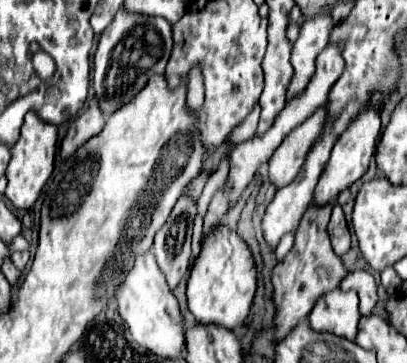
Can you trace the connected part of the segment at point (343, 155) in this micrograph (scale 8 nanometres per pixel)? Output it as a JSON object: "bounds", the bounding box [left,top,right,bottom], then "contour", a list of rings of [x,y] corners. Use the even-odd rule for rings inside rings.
{"bounds":[313,112,381,206],"contour":[[[365,112],[365,116],[357,116],[357,120],[337,138],[337,144],[333,146],[331,158],[325,164],[325,170],[317,182],[315,192],[313,192],[313,204],[325,206],[325,204],[337,200],[337,196],[343,190],[347,190],[351,184],[355,184],[365,174],[369,160],[375,152],[379,128],[381,128],[381,118],[377,116],[377,112]]]}

